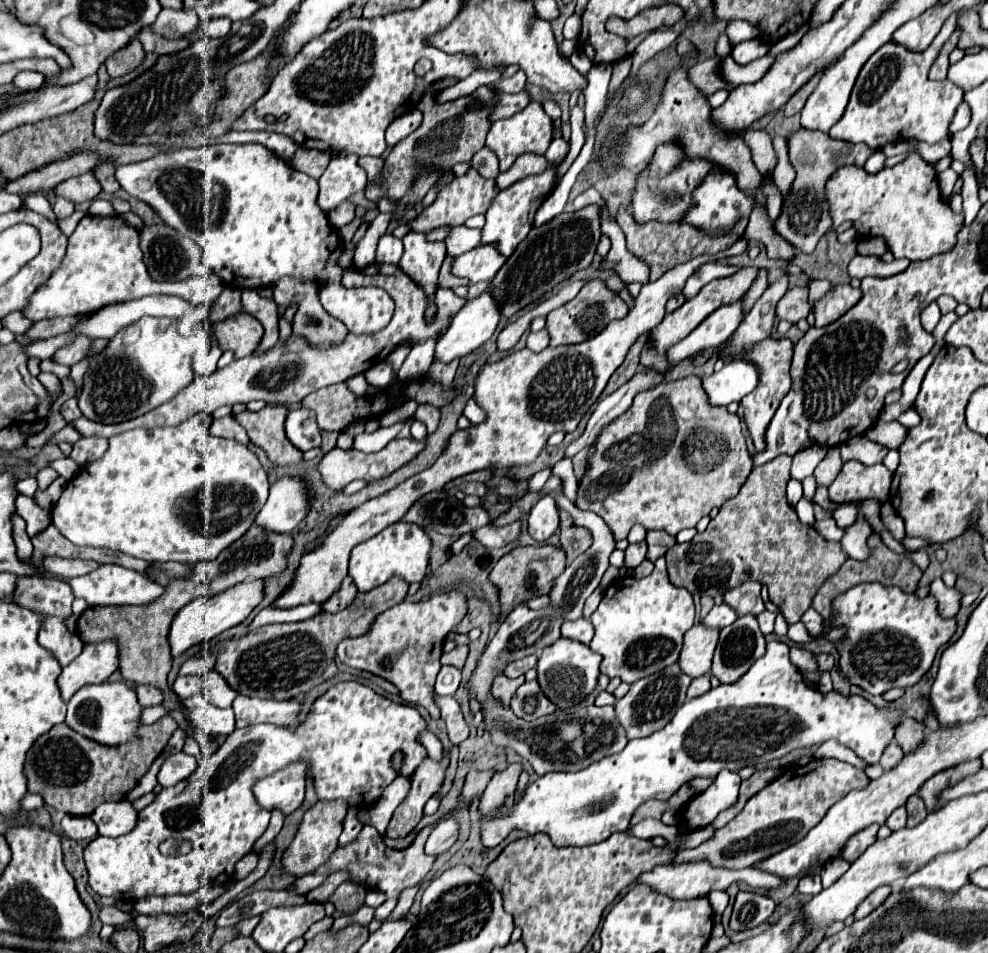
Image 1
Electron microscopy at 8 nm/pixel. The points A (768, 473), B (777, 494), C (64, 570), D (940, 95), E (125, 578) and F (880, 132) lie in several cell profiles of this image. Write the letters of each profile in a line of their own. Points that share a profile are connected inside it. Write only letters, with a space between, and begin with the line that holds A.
A B
C
D F
E

